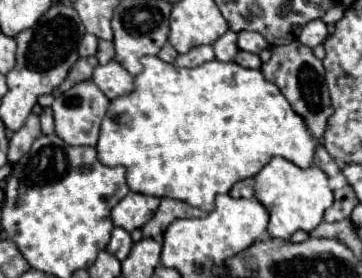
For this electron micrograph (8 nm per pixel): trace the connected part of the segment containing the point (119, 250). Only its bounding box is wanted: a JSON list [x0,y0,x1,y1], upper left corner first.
[106,227,132,261]

